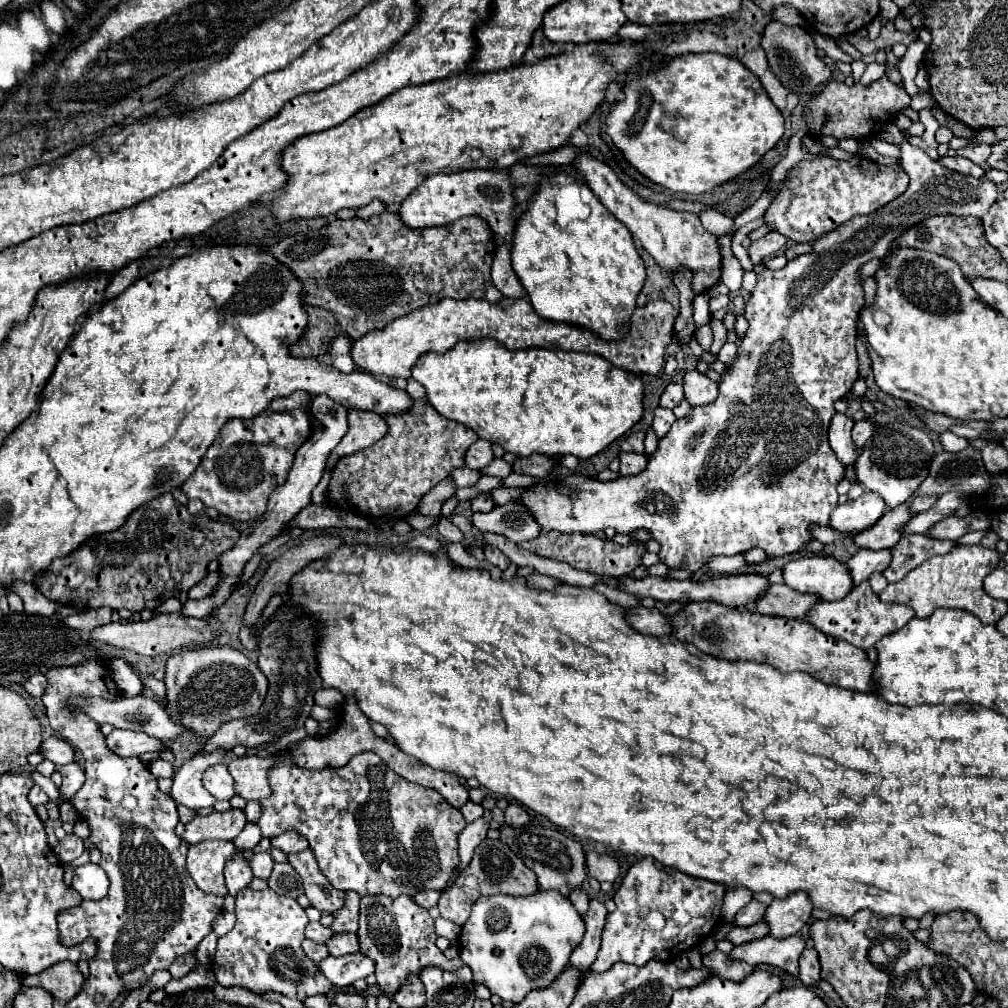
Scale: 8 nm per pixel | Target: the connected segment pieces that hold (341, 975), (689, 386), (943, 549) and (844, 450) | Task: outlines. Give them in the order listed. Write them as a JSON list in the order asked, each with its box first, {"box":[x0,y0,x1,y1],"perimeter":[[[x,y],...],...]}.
[{"box":[319,952,375,988],"perimeter":[[[361,952],[351,956],[329,956],[323,962],[319,962],[319,970],[331,980],[337,988],[347,988],[359,978],[367,978],[375,972],[375,962]]]},{"box":[683,370,719,408],"perimeter":[[[697,370],[687,372],[685,382],[683,382],[683,388],[685,388],[685,400],[687,400],[693,408],[695,408],[695,406],[711,404],[711,402],[715,400],[715,396],[719,394],[717,382],[709,380],[705,374],[701,374],[701,372],[697,372]]]},{"box":[883,534,955,582],"perimeter":[[[911,534],[911,536],[901,536],[901,540],[891,548],[893,560],[889,568],[883,572],[883,576],[889,582],[899,582],[905,578],[913,568],[917,568],[921,562],[935,554],[947,554],[955,548],[953,542],[947,540],[933,540],[925,534]]]},{"box":[829,412,859,466],"perimeter":[[[839,412],[833,416],[829,426],[829,444],[845,466],[853,466],[859,456],[859,448],[851,440],[851,428],[853,428],[853,420],[847,414],[839,414]]]}]

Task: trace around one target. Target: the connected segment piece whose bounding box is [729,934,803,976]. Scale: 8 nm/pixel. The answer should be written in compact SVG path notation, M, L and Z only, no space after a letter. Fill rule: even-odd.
M799 934L777 940L773 936L765 936L761 940L753 940L741 946L735 946L729 954L733 960L745 960L747 964L771 964L783 968L785 972L797 976L799 974L799 956L803 952L803 938Z

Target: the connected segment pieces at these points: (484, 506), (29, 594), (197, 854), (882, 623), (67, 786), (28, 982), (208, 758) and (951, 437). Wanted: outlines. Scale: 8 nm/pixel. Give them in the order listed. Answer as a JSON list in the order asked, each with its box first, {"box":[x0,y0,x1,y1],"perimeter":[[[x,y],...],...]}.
[{"box":[471,492,495,512],"perimeter":[[[481,492],[477,498],[471,500],[471,510],[473,512],[489,512],[489,510],[493,510],[495,502],[489,500],[489,498],[491,498],[489,492]]]},{"box":[11,582,61,616],"perimeter":[[[15,582],[11,586],[11,592],[19,594],[23,598],[23,604],[25,604],[25,612],[27,614],[33,614],[33,616],[53,616],[61,604],[45,598],[39,588],[35,584],[27,584],[27,582]]]},{"box":[187,840,237,896],"perimeter":[[[203,840],[199,844],[189,846],[187,854],[187,870],[195,884],[215,896],[227,896],[223,868],[229,856],[237,852],[233,842],[227,840]]]},{"box":[807,580,915,650],"perimeter":[[[865,580],[863,584],[857,584],[845,598],[837,600],[837,602],[817,602],[809,614],[807,620],[819,628],[821,632],[837,638],[837,640],[845,640],[861,650],[869,650],[873,648],[883,636],[893,634],[897,630],[901,630],[911,618],[915,616],[915,612],[911,608],[907,608],[905,604],[885,604],[879,600],[879,596],[871,590],[869,582]]]},{"box":[57,762,85,800],"perimeter":[[[71,762],[71,764],[61,766],[61,768],[57,768],[57,770],[59,770],[61,776],[63,776],[63,786],[59,788],[59,792],[69,800],[69,798],[83,786],[83,782],[85,782],[85,772],[83,772],[81,764],[77,764],[77,762]]]},{"box":[19,964,83,1002],"perimeter":[[[53,964],[51,968],[35,974],[35,976],[21,976],[19,982],[23,986],[41,986],[49,994],[53,994],[55,1000],[69,1002],[73,1000],[81,988],[83,988],[83,974],[79,972],[77,964]]]},{"box":[171,748,227,810],"perimeter":[[[217,748],[213,752],[197,752],[193,754],[191,760],[187,760],[179,770],[177,770],[177,776],[173,778],[173,790],[171,790],[171,798],[177,802],[177,804],[183,804],[191,810],[199,810],[199,808],[207,808],[207,806],[213,806],[215,804],[215,798],[203,788],[201,784],[201,778],[203,778],[203,772],[213,766],[213,764],[219,764],[225,760],[227,756],[227,748]]]},{"box":[939,432,969,452],"perimeter":[[[953,432],[939,434],[939,442],[941,442],[941,446],[943,446],[945,452],[959,452],[959,450],[965,450],[969,446],[969,440],[967,438],[955,436]]]}]

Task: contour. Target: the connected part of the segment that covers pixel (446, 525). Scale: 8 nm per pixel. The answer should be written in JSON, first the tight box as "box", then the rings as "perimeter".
{"box":[437,518,463,542],"perimeter":[[[439,518],[437,530],[439,530],[439,534],[443,536],[443,540],[447,540],[447,542],[461,542],[461,540],[463,540],[461,530],[459,530],[449,518]]]}

